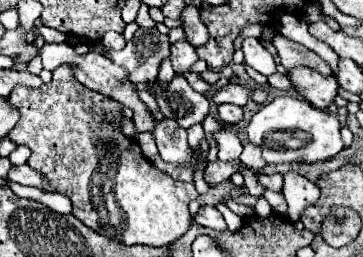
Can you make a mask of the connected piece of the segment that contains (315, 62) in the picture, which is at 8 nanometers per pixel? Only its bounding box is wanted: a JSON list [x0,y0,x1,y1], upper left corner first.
[272,33,332,75]

